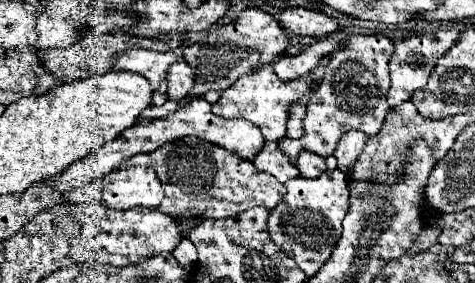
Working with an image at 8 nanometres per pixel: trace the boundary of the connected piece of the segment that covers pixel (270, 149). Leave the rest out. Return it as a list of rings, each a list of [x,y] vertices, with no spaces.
[[[265,142],[265,146],[257,152],[257,158],[253,158],[251,162],[253,166],[257,166],[257,170],[265,170],[279,182],[287,182],[291,178],[301,176],[299,170],[289,162],[289,158],[279,150],[277,142]]]

